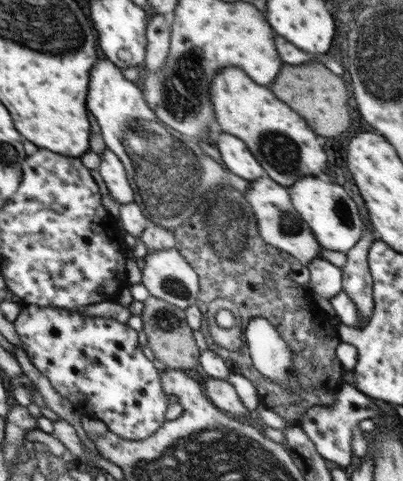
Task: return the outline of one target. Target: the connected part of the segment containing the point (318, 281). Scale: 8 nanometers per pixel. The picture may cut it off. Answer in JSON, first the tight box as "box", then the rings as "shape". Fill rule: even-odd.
{"box":[307,257,342,300],"shape":[[[322,257],[310,261],[307,265],[308,286],[322,298],[331,300],[342,291],[341,268]]]}

